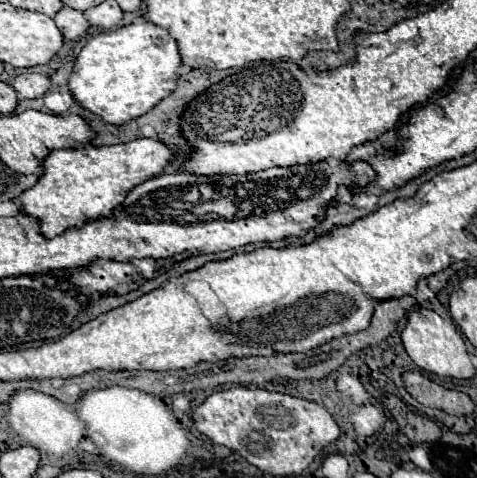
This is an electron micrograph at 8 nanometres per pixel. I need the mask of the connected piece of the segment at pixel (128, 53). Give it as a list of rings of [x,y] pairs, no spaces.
[[[140,20],[116,32],[94,36],[78,54],[68,86],[86,110],[120,126],[150,112],[162,98],[170,96],[178,84],[180,66],[178,42],[160,26]]]

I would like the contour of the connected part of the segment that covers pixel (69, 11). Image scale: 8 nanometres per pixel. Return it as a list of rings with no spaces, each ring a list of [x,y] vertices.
[[[64,6],[54,16],[54,22],[56,22],[56,26],[60,28],[60,32],[64,34],[66,40],[80,40],[86,34],[86,30],[90,28],[90,24],[84,18],[84,14],[74,10],[74,8],[70,8],[70,6]]]

